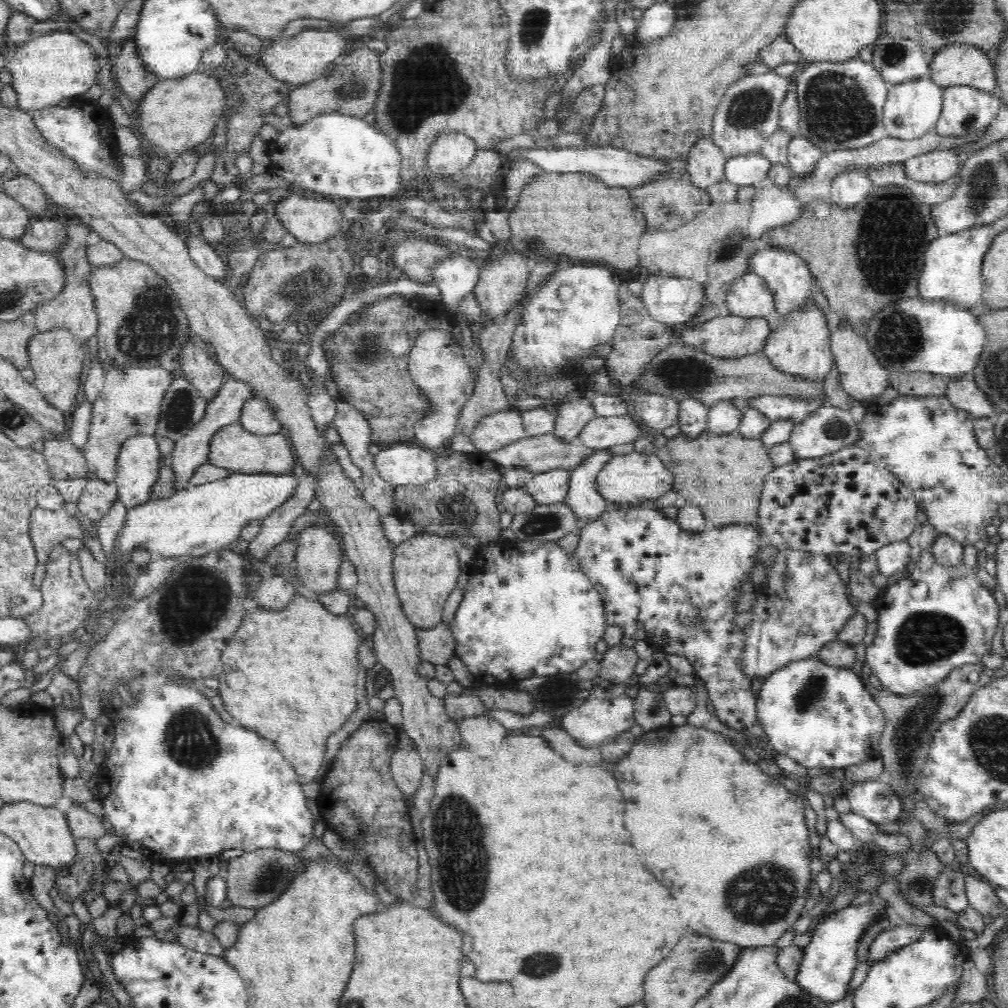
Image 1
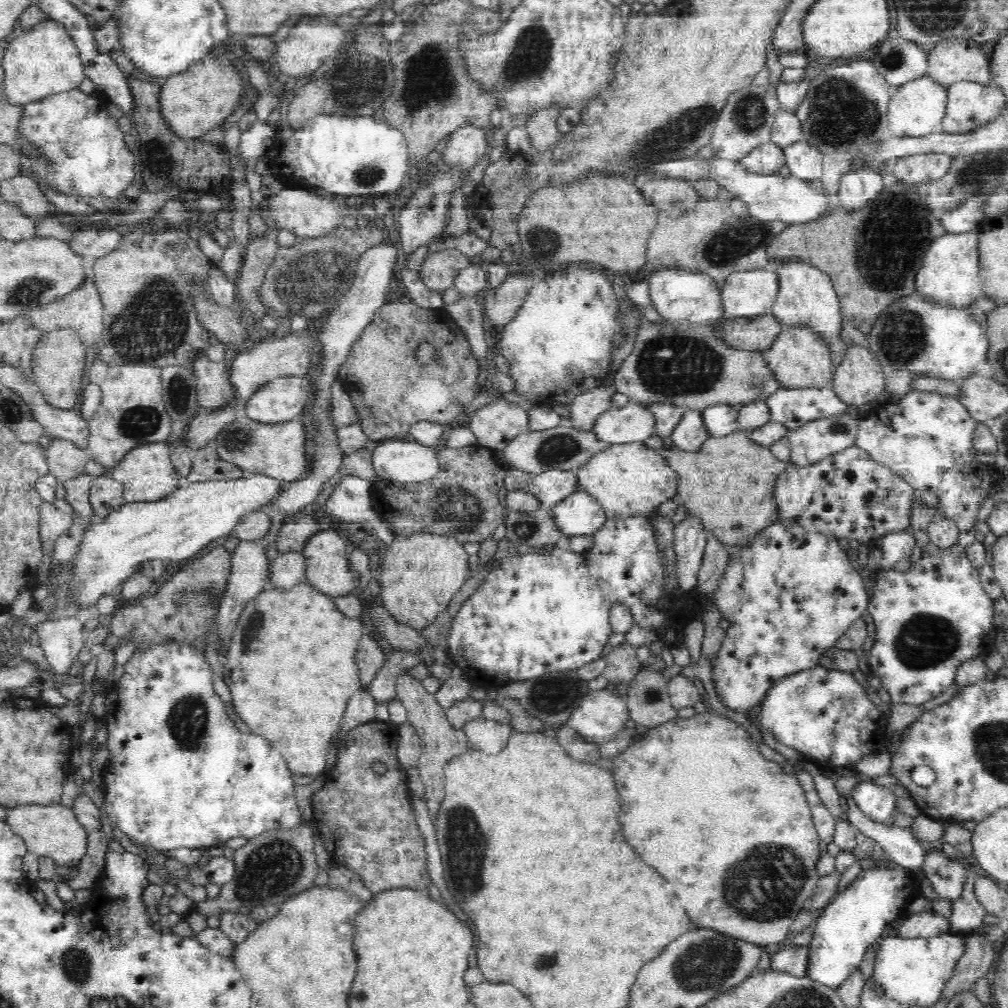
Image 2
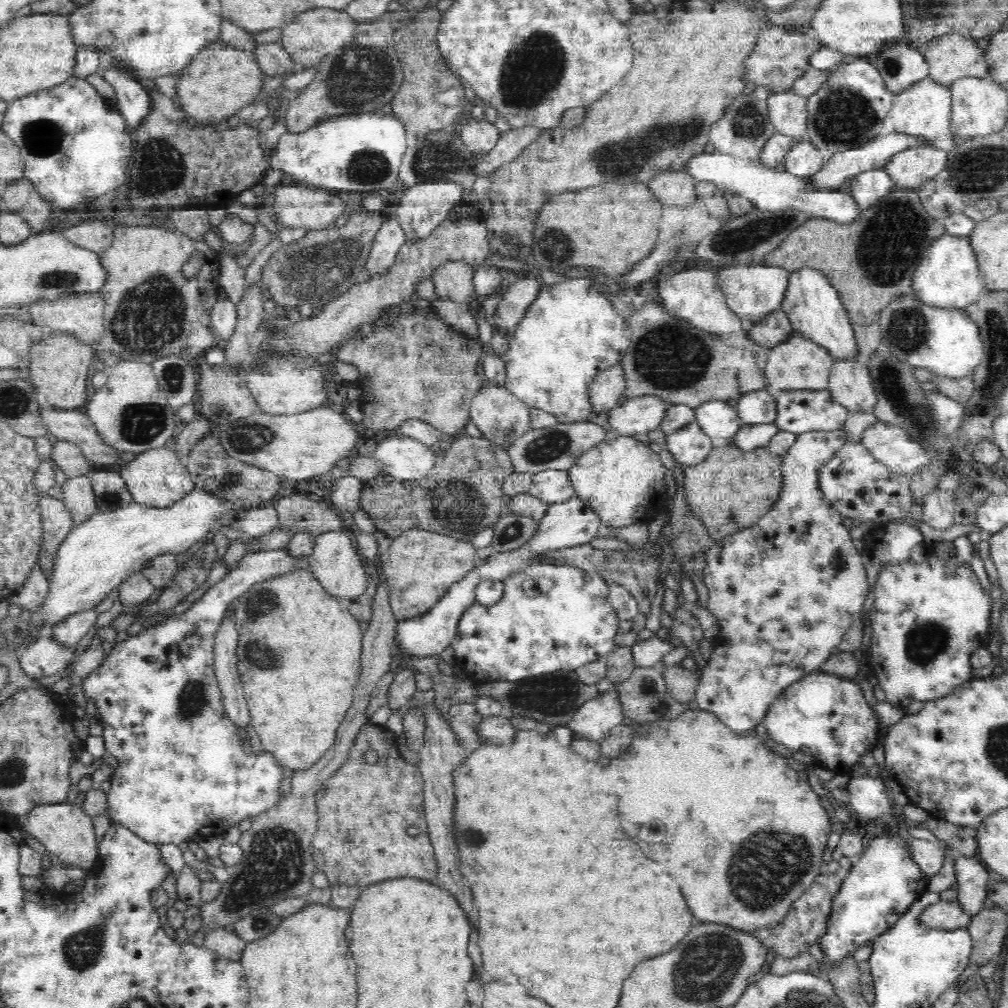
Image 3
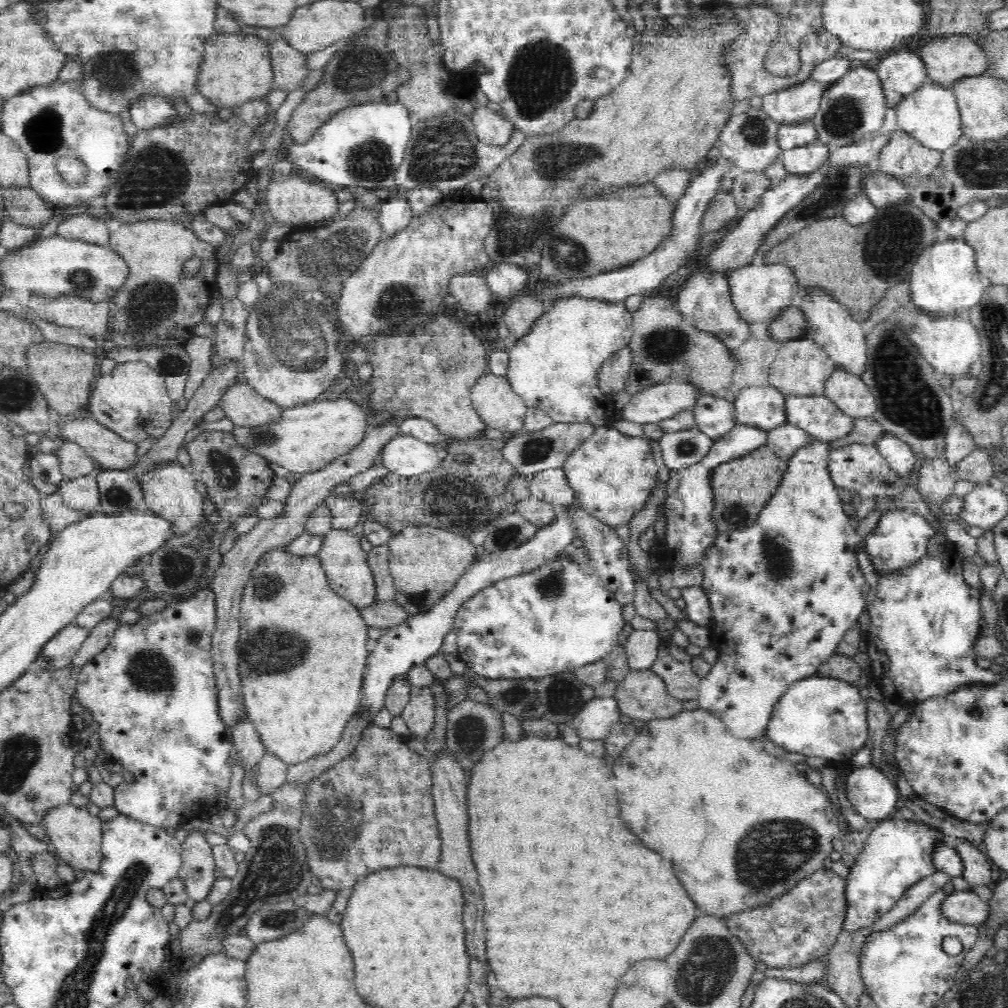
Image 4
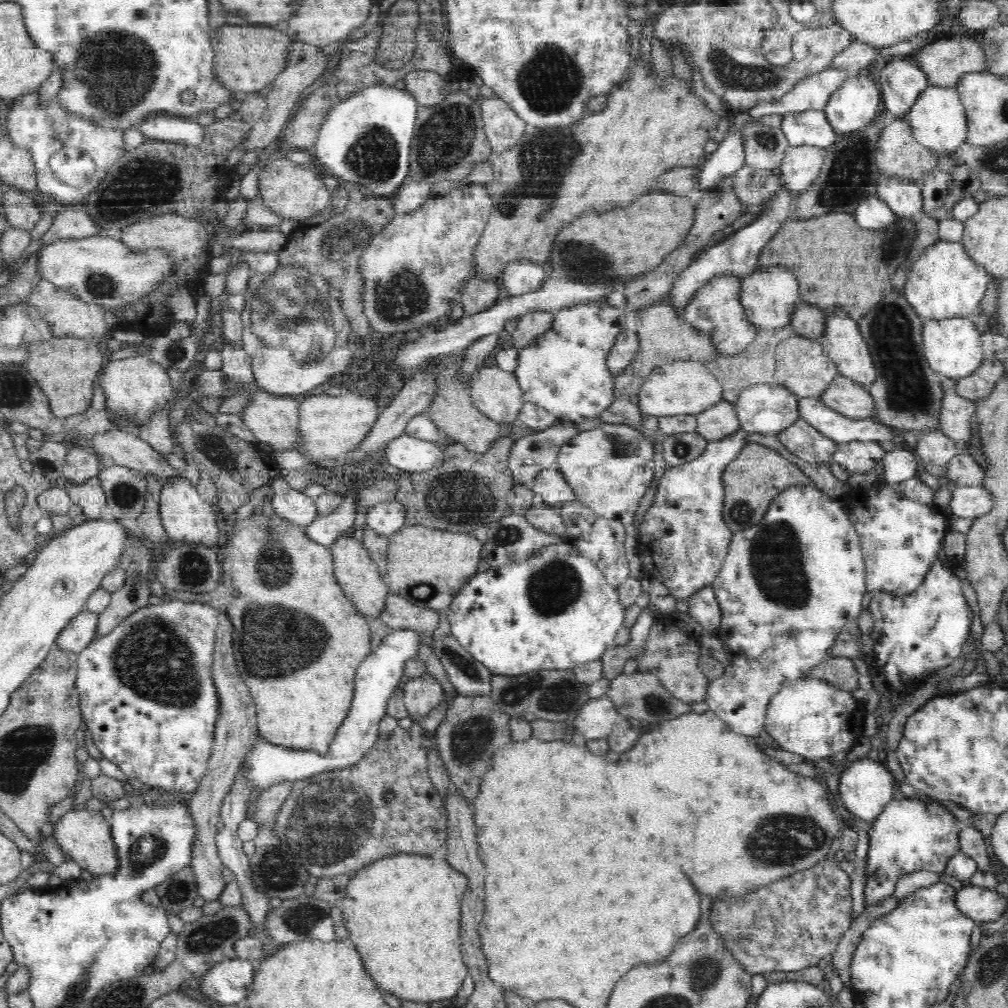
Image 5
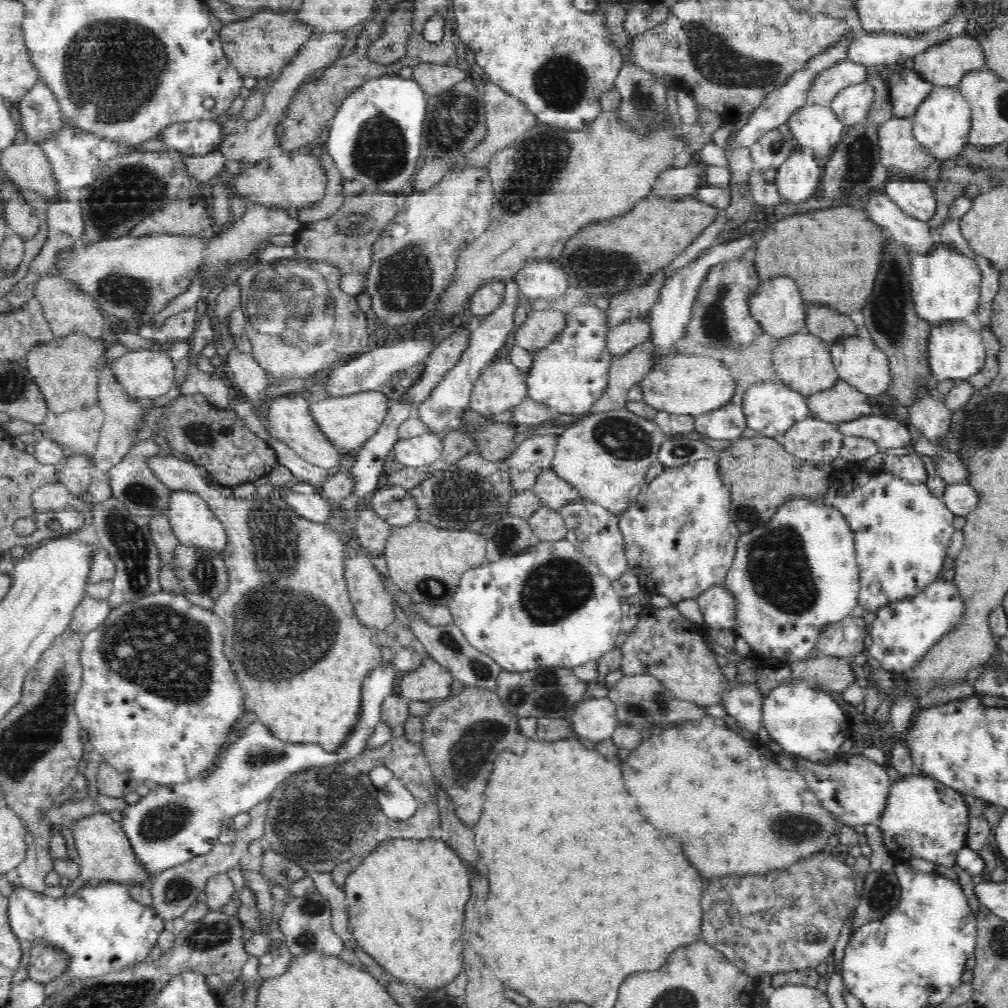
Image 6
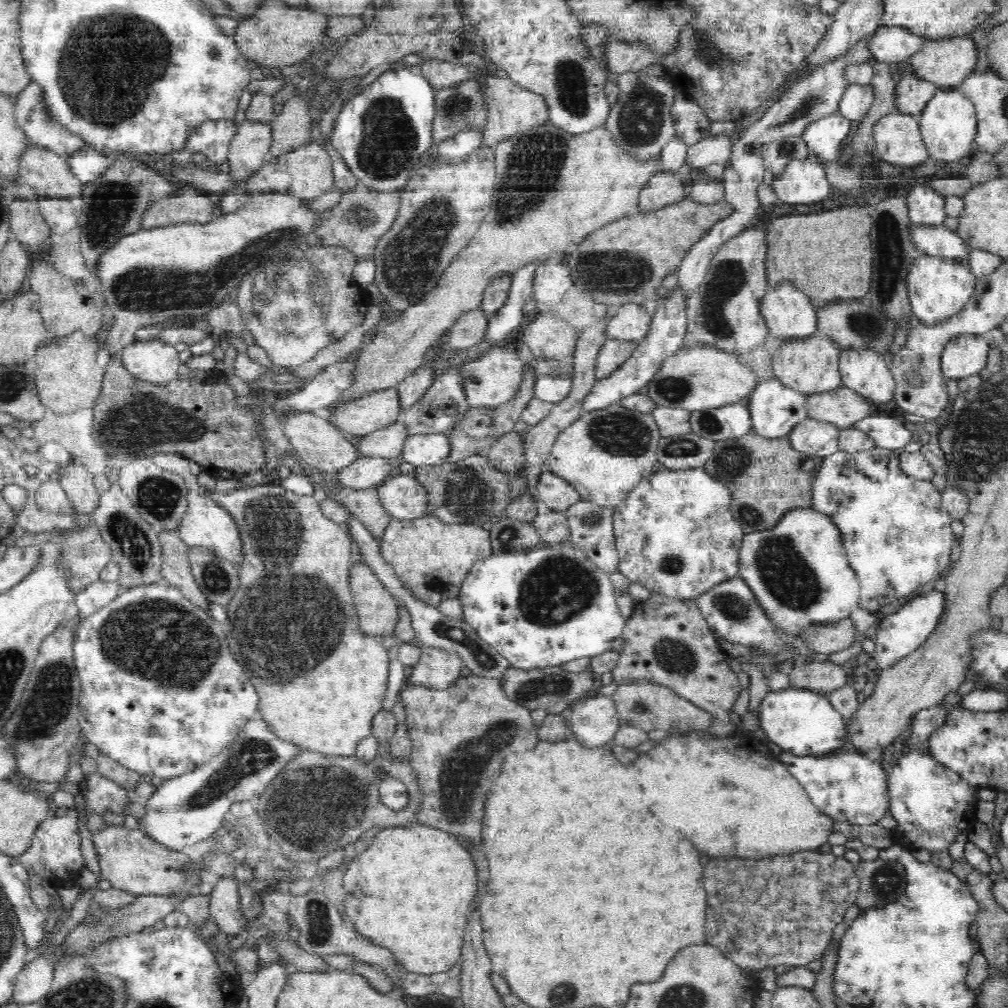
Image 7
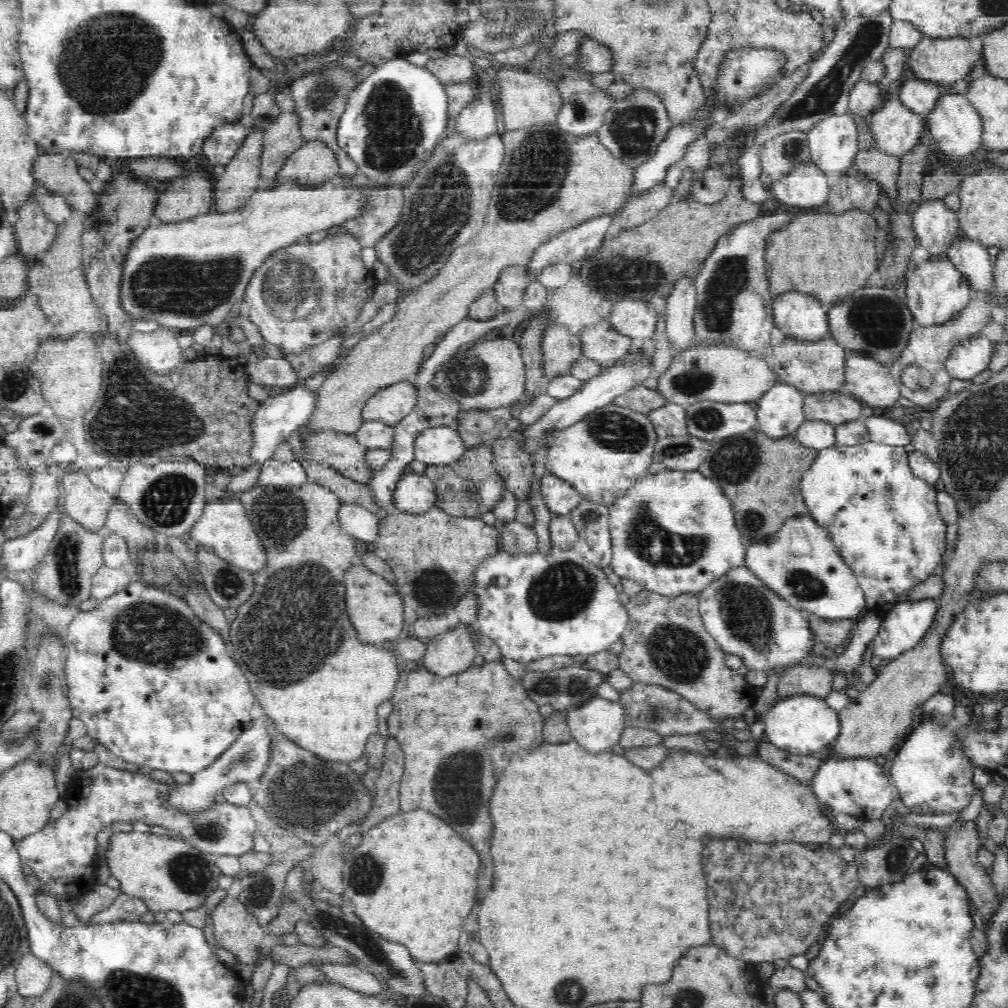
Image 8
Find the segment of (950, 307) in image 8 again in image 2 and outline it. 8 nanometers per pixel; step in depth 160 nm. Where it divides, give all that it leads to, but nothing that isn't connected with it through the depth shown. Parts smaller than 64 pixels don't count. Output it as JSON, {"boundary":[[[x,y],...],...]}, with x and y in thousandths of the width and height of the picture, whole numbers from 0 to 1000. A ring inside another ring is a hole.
{"boundary":[[[972,228],[955,231],[937,232],[925,239],[923,246],[919,248],[917,262],[909,274],[909,286],[911,292],[921,298],[921,300],[933,300],[938,304],[962,303],[976,294],[975,284],[971,275],[971,250],[970,238],[972,238]]]}

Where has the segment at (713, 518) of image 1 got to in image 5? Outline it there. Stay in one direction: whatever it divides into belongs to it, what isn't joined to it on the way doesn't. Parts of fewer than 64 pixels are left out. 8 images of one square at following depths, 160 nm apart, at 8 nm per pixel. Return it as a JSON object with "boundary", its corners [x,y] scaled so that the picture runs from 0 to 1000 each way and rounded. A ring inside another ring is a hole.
{"boundary":[[[748,438],[740,440],[734,450],[721,461],[716,476],[719,484],[717,515],[720,522],[728,529],[752,520],[768,493],[773,488],[779,487],[781,483],[809,480],[797,465],[792,464],[770,446]]]}

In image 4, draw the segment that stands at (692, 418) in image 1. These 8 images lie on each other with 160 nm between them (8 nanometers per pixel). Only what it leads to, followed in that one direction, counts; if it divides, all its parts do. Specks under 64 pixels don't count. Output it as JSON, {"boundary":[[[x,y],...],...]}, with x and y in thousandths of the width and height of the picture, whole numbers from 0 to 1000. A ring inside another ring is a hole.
{"boundary":[[[694,426],[659,430],[654,437],[657,454],[666,466],[677,466],[692,460],[704,448],[709,436],[700,433]]]}

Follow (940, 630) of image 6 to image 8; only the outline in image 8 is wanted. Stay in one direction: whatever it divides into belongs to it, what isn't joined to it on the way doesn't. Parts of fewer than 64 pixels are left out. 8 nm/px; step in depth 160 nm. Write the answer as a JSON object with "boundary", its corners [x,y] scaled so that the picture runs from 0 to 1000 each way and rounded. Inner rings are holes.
{"boundary":[[[915,594],[885,599],[886,604],[879,611],[875,611],[875,620],[872,621],[871,629],[865,637],[864,643],[867,645],[867,650],[874,654],[886,654],[910,642],[926,622],[931,605],[930,598],[930,594]]]}

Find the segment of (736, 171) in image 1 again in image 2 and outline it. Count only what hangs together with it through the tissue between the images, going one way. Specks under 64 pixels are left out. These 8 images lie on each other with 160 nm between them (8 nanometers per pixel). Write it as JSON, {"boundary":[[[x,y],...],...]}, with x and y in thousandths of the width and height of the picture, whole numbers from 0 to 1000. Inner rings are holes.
{"boundary":[[[765,140],[756,143],[734,160],[738,170],[748,173],[771,172],[778,163],[780,163],[778,149],[770,146]]]}

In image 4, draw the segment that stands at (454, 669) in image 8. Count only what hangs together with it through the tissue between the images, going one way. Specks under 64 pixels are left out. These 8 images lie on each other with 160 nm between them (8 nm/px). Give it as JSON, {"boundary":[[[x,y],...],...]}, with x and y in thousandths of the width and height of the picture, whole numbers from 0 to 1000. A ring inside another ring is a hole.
{"boundary":[[[409,682],[407,694],[398,706],[408,727],[422,736],[432,716],[432,694],[428,682]]]}

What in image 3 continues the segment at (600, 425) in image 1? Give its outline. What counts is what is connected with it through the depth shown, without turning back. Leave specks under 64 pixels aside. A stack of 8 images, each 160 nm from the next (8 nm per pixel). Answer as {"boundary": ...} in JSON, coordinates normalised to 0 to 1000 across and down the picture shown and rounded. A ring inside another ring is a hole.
{"boundary":[[[652,393],[622,396],[604,408],[603,421],[608,432],[639,435],[642,429],[654,425],[665,402]]]}

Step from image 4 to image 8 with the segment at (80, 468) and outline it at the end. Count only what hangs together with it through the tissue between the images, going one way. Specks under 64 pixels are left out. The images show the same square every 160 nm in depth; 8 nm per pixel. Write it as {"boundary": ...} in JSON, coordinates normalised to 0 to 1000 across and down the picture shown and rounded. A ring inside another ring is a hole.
{"boundary":[[[81,468],[61,470],[61,477],[67,511],[89,527],[101,527],[113,493],[91,480]]]}

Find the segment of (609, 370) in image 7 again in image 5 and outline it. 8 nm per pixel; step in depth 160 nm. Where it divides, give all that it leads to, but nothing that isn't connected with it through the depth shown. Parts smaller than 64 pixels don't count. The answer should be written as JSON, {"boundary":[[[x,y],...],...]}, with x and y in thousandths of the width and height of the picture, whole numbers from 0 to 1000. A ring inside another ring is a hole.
{"boundary":[[[659,299],[635,307],[630,310],[634,332],[634,347],[631,354],[617,367],[617,371],[609,376],[609,397],[600,409],[593,415],[605,421],[623,421],[627,425],[635,426],[637,423],[637,410],[634,402],[624,398],[625,393],[634,391],[635,384],[639,381],[642,373],[653,362],[669,357],[691,357],[692,359],[704,359],[712,353],[710,344],[704,338],[704,334],[694,330],[681,322],[677,318],[675,309],[671,308],[665,300]]]}

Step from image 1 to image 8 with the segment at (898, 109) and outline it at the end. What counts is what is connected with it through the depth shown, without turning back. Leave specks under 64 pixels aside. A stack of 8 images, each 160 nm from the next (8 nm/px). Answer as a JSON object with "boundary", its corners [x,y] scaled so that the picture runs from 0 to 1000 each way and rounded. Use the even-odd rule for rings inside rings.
{"boundary":[[[934,93],[925,109],[919,113],[919,119],[923,128],[923,136],[929,140],[929,145],[938,154],[949,154],[950,156],[959,157],[974,145],[976,131],[974,116],[958,94]]]}

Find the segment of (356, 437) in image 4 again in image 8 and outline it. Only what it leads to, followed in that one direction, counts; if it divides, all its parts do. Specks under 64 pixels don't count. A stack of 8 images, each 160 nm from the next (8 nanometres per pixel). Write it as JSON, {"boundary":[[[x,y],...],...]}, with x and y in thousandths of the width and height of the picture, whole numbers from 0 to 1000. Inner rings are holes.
{"boundary":[[[407,377],[381,384],[363,398],[358,407],[360,420],[378,418],[385,423],[393,422],[409,409],[414,391],[413,382]]]}

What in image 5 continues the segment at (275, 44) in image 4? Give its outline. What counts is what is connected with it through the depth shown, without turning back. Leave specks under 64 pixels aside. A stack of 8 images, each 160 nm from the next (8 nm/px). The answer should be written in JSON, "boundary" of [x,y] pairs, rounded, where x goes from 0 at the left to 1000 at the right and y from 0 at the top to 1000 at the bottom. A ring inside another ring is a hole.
{"boundary":[[[293,42],[287,46],[287,55],[285,56],[284,65],[280,71],[269,81],[269,90],[265,93],[264,107],[262,113],[253,121],[245,137],[237,142],[234,147],[239,149],[254,150],[262,149],[269,142],[276,141],[283,129],[286,117],[294,108],[294,100],[298,97],[300,89],[304,89],[324,67],[325,59],[319,53],[319,47],[304,44],[303,42]]]}

